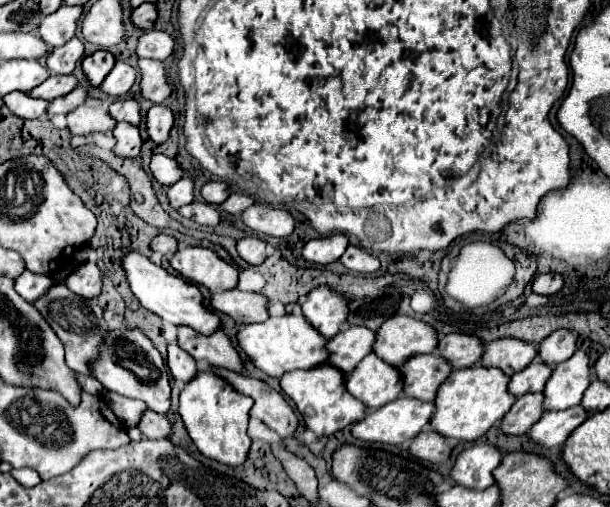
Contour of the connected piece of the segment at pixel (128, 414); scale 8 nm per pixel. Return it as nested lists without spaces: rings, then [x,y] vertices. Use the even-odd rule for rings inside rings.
[[[106,392],[104,400],[108,400],[108,406],[112,406],[112,412],[116,414],[116,418],[120,418],[120,422],[128,428],[128,426],[136,426],[136,422],[140,420],[140,410],[146,410],[144,402],[140,400],[132,400],[114,392]]]

